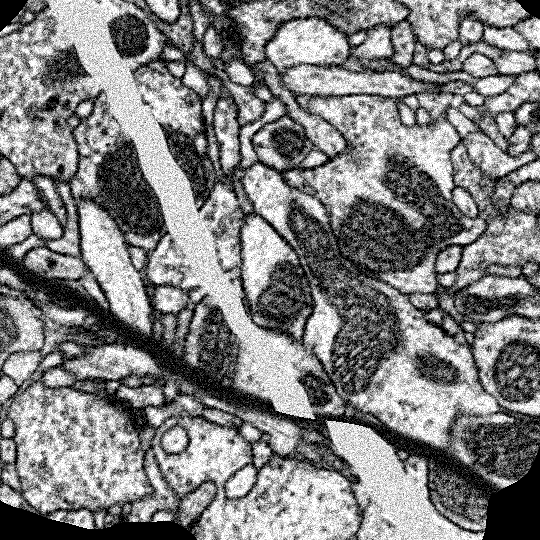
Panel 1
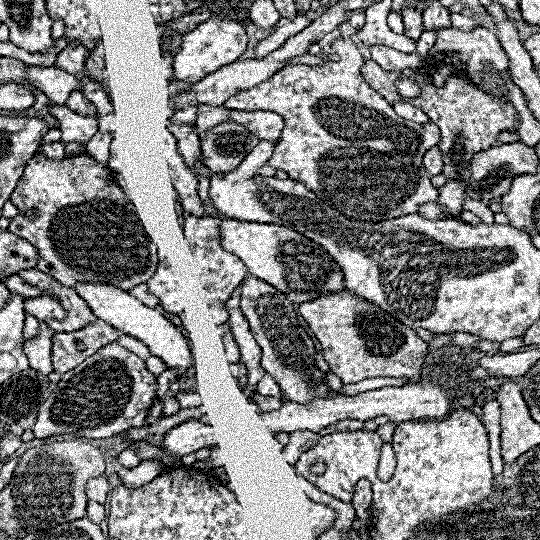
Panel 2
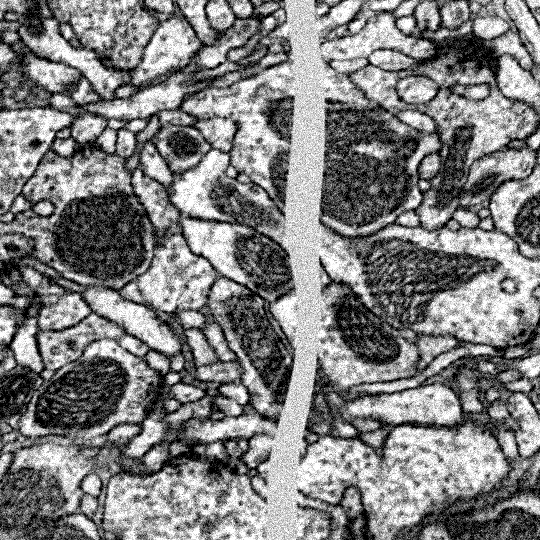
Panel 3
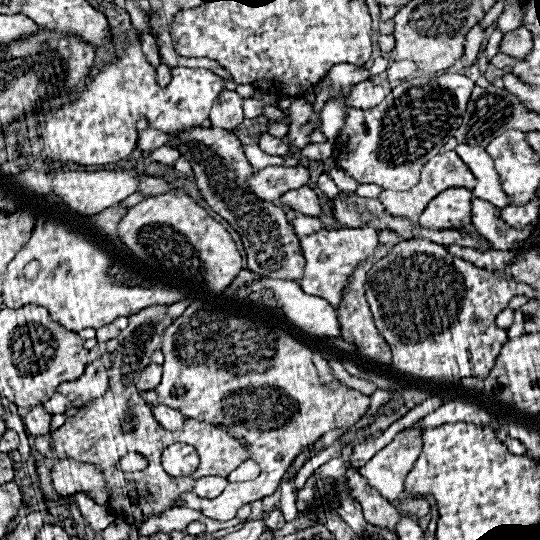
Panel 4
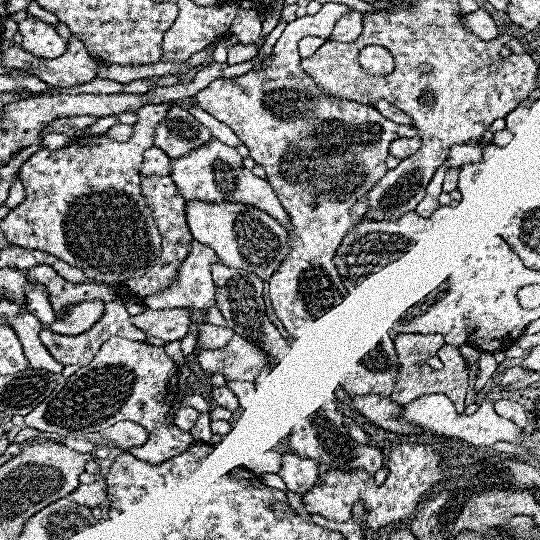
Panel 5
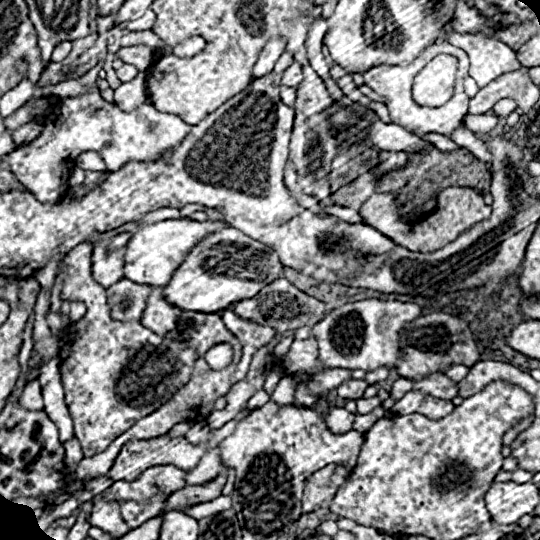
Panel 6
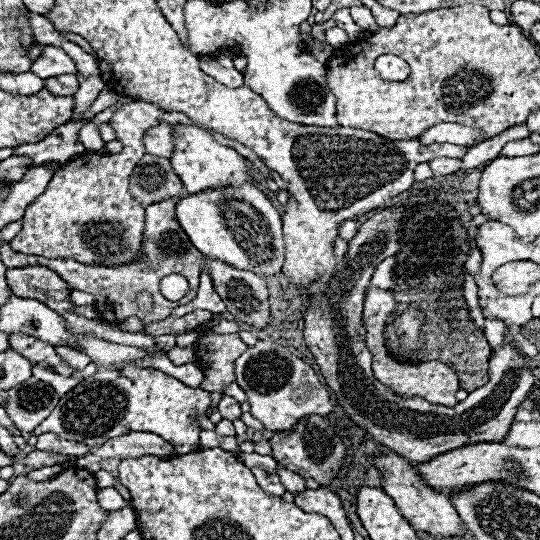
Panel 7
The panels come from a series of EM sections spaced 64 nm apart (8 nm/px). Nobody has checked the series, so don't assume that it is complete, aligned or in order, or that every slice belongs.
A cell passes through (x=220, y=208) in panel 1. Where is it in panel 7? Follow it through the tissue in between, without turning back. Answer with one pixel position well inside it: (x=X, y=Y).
(x=207, y=299)

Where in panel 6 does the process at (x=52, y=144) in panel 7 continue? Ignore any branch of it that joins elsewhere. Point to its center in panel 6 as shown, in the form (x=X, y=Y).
(x=47, y=346)

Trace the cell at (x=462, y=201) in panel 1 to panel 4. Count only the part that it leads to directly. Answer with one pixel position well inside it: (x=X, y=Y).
(x=172, y=419)

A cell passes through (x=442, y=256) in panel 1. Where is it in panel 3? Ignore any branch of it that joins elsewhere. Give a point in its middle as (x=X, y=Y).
(x=429, y=167)

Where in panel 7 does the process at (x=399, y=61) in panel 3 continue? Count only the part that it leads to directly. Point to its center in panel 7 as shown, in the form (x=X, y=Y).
(x=362, y=16)

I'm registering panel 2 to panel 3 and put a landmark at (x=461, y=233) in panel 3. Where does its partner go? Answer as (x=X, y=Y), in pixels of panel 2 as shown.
(x=477, y=224)

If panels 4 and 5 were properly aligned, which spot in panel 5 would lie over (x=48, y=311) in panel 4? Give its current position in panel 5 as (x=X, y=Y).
(x=519, y=263)

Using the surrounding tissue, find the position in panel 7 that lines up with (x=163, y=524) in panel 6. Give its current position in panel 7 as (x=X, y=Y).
(x=5, y=346)

